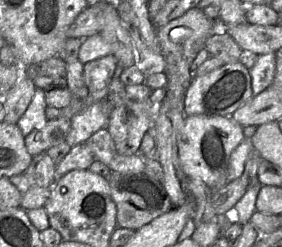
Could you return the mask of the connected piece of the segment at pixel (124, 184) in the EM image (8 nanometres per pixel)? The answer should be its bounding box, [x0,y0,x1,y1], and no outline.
[88,160,173,231]

